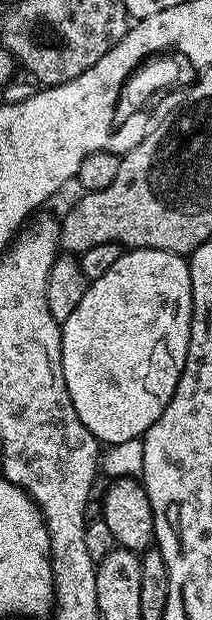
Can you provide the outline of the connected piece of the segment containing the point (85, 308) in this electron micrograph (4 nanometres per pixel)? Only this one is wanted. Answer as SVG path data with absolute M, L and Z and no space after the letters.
M137 247L125 250L114 261L114 266L102 277L89 282L82 301L70 313L70 317L62 320L60 336L62 337L62 377L66 377L66 389L70 393L70 401L74 401L74 413L78 413L78 421L90 429L93 437L104 445L113 445L124 441L134 441L144 436L162 417L162 409L170 405L170 397L174 397L174 389L178 385L178 377L182 377L182 369L186 361L186 349L190 341L190 321L192 320L192 282L190 281L190 269L185 256L166 253L158 249L146 249Z

